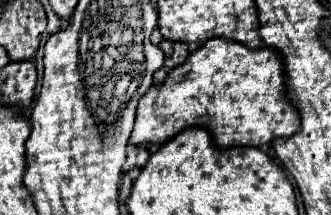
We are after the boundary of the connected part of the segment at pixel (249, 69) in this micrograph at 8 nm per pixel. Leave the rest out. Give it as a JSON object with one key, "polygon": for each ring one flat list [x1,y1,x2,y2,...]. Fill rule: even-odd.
{"polygon":[[210,39,200,49,196,49,184,65,178,65,168,73,162,85,152,85,148,93,138,103,136,123,132,131,132,143,136,145,162,145,186,127,204,127,220,149,226,147,262,147,280,137,292,137,300,131,300,111,288,97,286,73,282,67,282,57,276,49,260,47,248,49,238,41]]}

